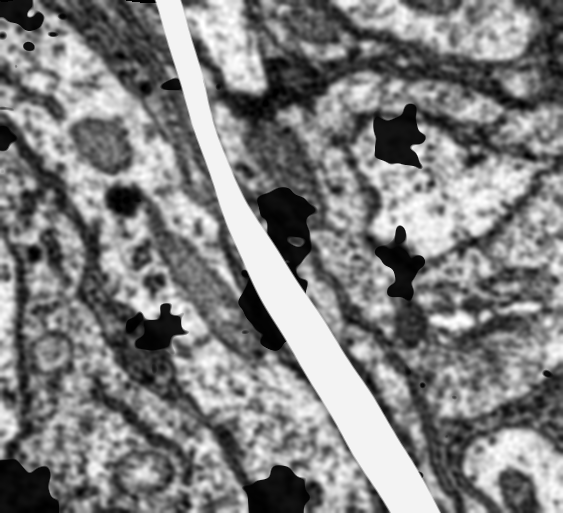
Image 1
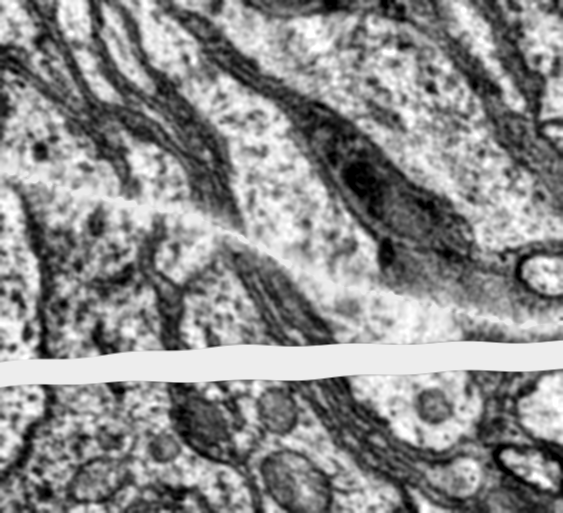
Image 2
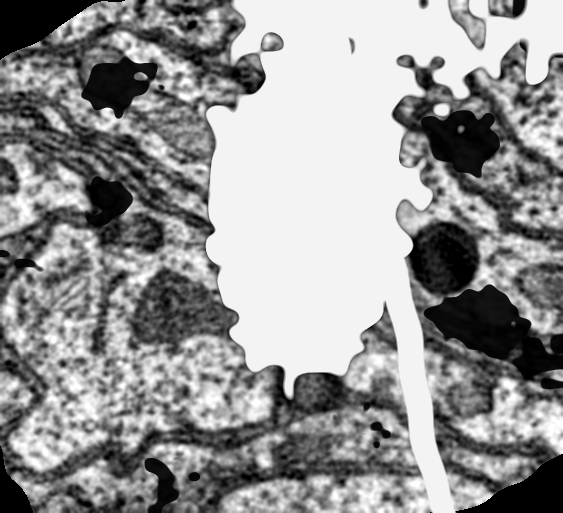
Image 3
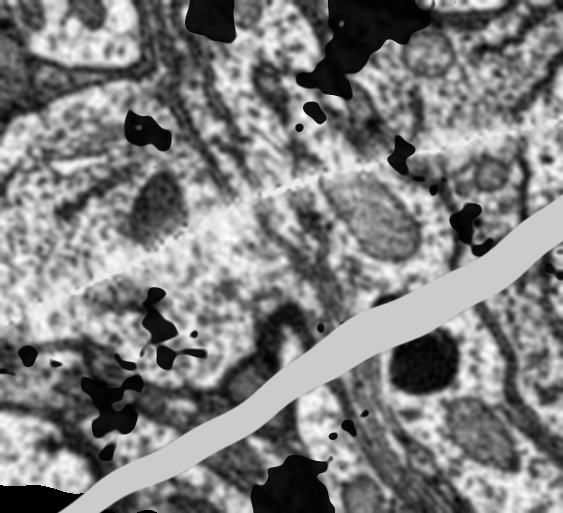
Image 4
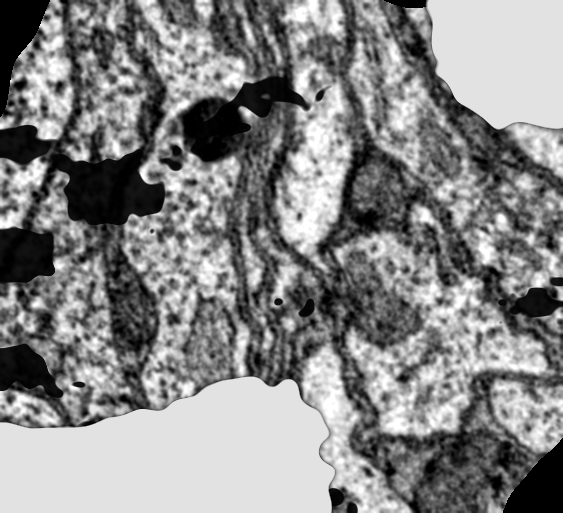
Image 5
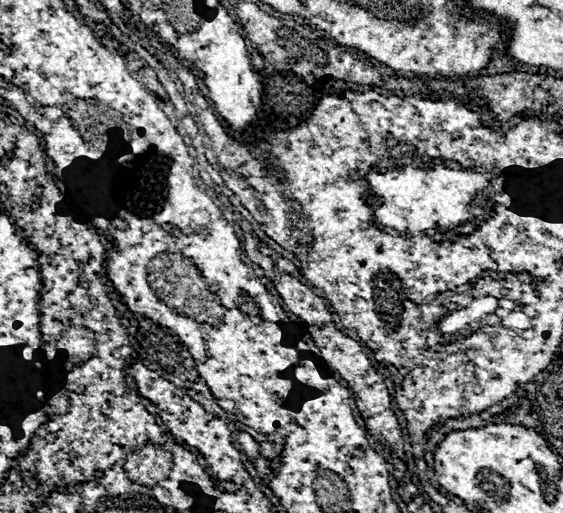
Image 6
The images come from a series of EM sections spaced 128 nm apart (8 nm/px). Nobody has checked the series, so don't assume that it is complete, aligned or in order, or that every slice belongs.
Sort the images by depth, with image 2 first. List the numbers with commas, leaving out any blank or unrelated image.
2, 5, 3, 4, 6, 1

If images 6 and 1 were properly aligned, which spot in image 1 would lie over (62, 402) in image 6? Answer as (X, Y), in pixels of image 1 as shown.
(42, 412)

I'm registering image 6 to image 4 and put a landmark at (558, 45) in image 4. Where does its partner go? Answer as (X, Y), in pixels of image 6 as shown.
(12, 488)

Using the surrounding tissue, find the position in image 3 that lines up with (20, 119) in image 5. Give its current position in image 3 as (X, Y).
(547, 97)

